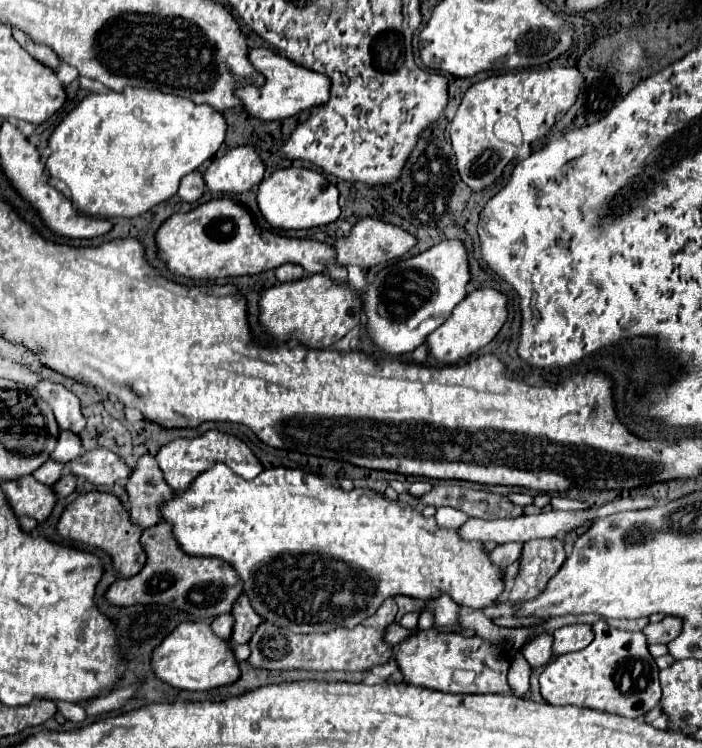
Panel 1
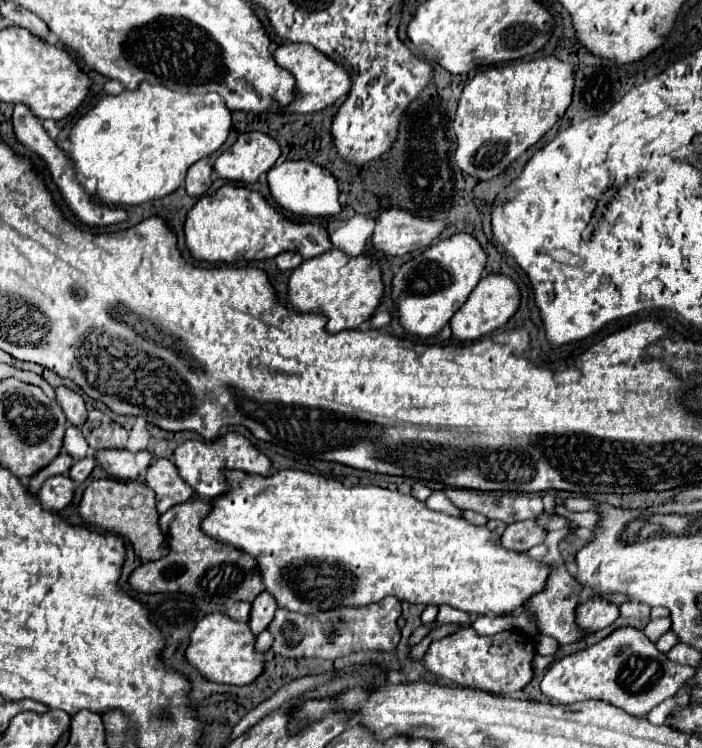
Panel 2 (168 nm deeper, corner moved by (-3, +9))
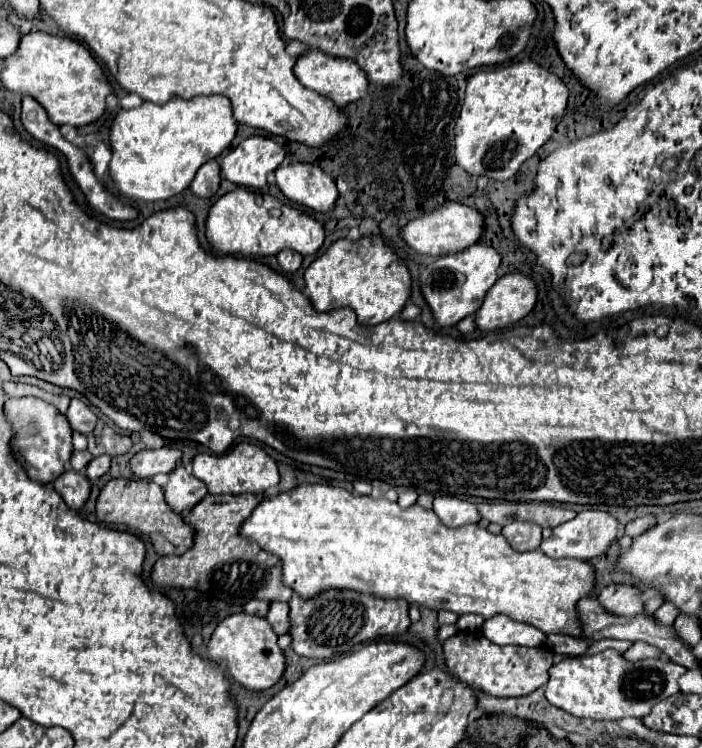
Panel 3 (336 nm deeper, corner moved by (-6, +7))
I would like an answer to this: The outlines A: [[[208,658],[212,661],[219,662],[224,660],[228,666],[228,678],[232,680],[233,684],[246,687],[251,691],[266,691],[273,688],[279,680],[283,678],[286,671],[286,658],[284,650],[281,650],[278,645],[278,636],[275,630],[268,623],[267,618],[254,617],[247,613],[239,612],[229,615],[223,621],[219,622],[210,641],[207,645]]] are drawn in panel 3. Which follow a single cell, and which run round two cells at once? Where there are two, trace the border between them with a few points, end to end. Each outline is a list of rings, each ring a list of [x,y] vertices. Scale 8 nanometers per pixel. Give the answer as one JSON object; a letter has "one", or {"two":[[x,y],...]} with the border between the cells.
{"A":"one"}

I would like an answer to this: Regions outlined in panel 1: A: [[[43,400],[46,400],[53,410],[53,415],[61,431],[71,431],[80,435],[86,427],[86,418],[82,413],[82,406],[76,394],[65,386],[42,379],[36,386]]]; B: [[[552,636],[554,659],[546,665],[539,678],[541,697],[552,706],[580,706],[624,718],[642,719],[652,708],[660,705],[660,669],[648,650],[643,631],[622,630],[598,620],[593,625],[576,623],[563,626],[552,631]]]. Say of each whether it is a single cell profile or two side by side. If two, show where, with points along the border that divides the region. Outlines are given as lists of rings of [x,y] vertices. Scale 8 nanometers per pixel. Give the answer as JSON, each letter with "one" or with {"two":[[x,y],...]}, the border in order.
{"A":"one","B":{"two":[[592,625],[593,639],[586,646],[580,650],[561,653],[554,657]]}}

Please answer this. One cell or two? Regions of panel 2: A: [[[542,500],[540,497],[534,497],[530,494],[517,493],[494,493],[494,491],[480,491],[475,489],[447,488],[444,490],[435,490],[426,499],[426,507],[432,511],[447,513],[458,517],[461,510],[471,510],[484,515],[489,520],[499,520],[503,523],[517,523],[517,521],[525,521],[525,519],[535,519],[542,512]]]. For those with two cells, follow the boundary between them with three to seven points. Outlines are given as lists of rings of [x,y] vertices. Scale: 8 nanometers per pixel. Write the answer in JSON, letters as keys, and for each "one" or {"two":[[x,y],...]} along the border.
{"A":{"two":[[442,491],[450,501],[460,510]]}}

